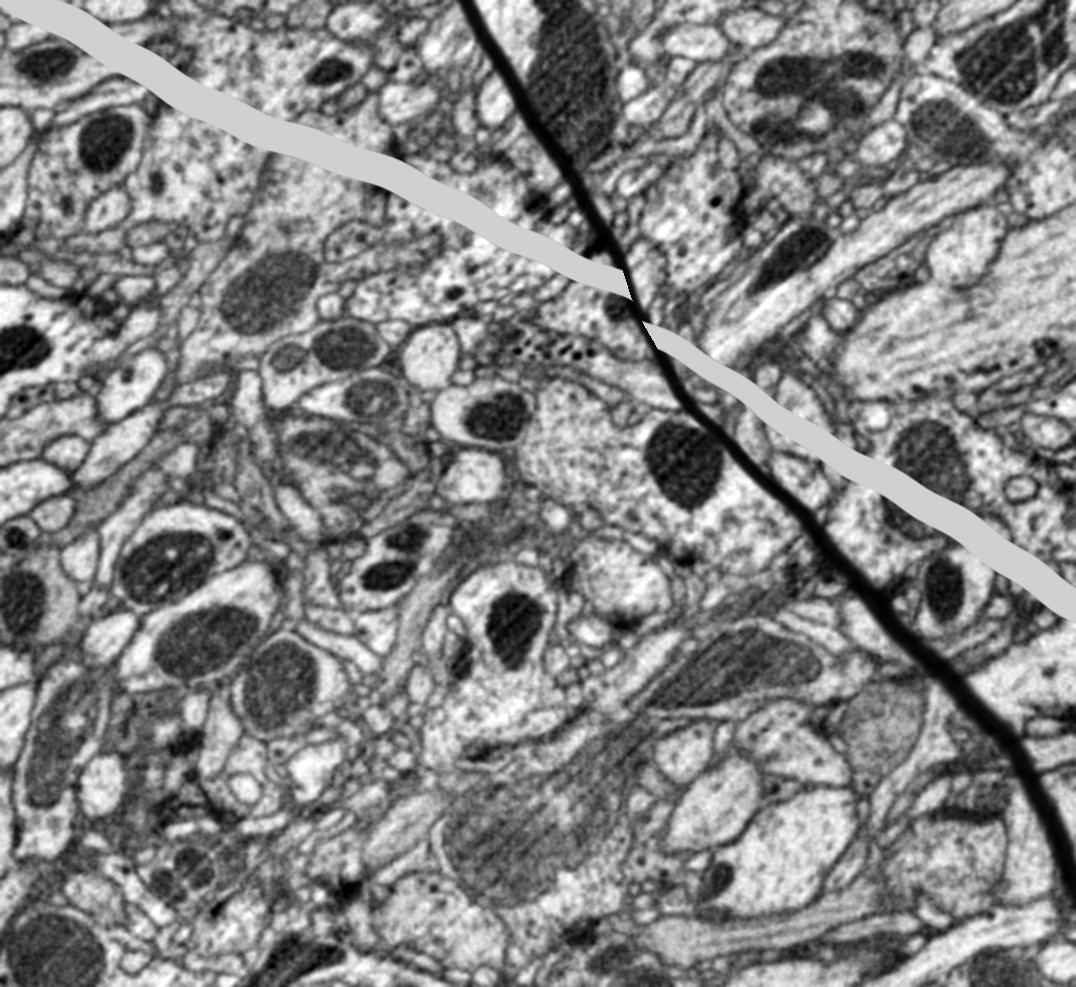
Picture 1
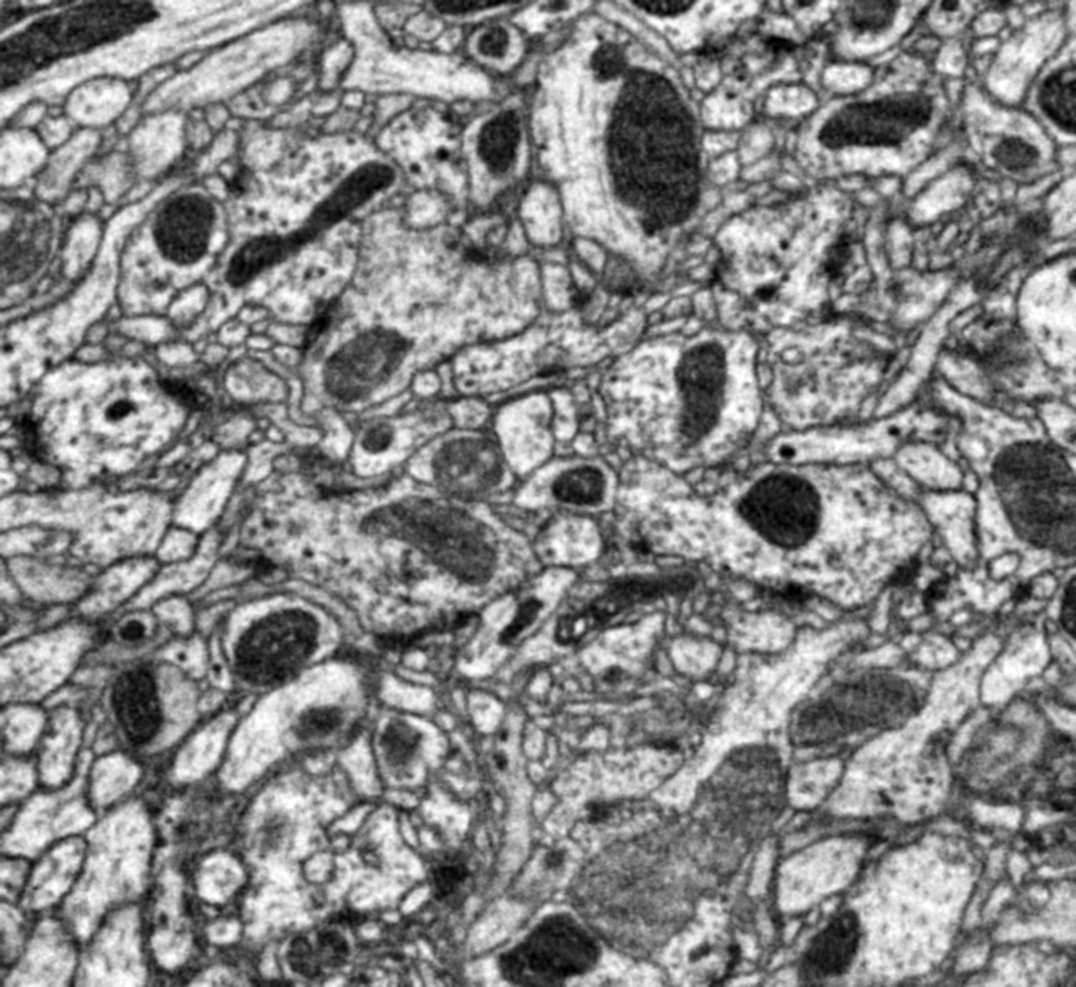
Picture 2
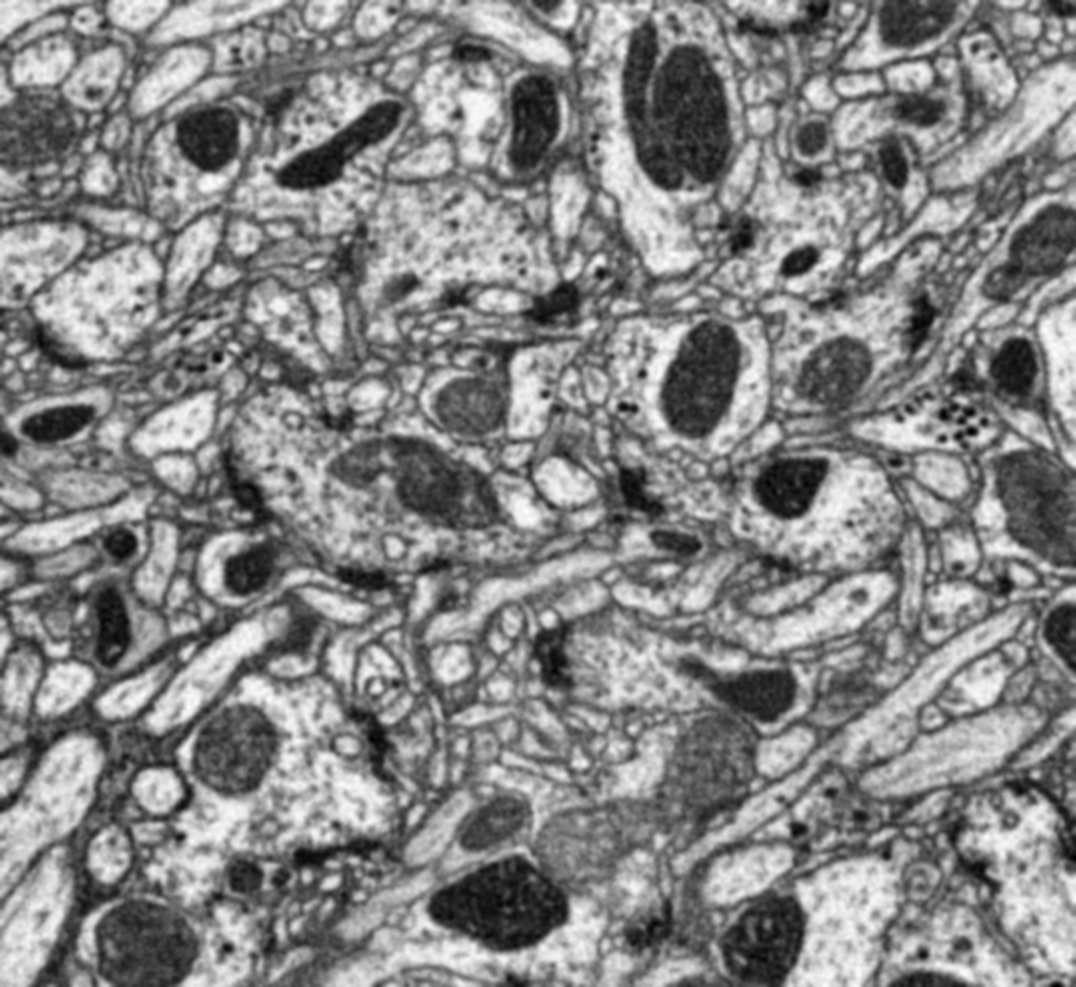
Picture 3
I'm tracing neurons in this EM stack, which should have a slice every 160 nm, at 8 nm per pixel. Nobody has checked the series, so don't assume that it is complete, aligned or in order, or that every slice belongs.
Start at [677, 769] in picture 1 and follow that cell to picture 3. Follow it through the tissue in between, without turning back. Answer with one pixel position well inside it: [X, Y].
[776, 756]

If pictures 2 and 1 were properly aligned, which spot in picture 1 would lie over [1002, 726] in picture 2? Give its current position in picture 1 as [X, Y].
[896, 690]

